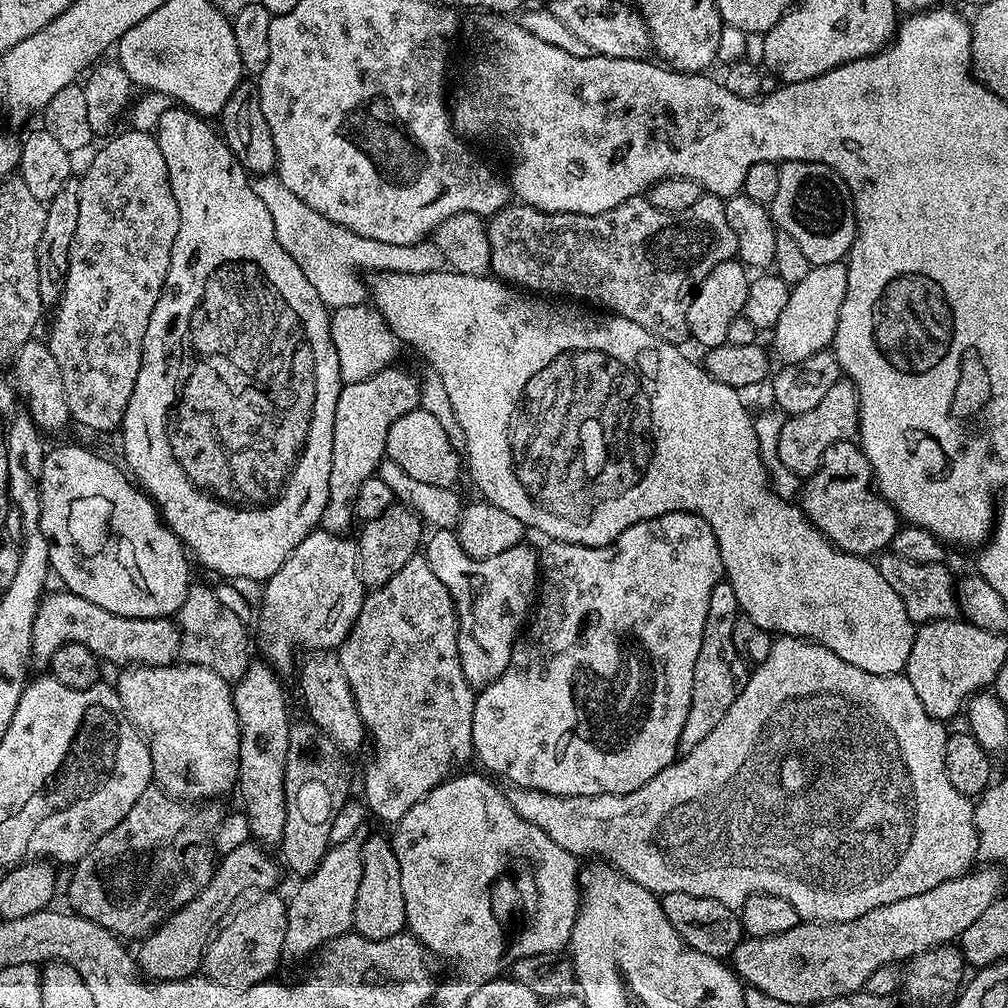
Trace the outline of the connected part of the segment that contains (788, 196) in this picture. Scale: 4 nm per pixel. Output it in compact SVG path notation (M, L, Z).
M809 160L784 161L770 211L777 229L798 242L813 266L841 263L856 241L856 211L850 190L838 173L825 164Z

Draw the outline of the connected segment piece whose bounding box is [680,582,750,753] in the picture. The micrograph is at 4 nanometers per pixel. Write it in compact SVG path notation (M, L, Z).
M721 582L714 586L710 594L710 610L706 610L706 630L702 638L702 650L698 650L698 662L694 662L694 690L690 694L690 714L686 714L686 726L682 726L680 752L694 750L722 718L726 718L726 710L734 706L734 698L742 694L744 684L750 675L749 665L734 650L734 622L741 616L738 606L738 594L734 594L734 586Z

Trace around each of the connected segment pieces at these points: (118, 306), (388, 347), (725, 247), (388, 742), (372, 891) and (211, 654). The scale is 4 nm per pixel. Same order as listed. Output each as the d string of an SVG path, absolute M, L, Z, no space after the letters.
M127 131L121 136L113 135L111 138L105 139L101 143L105 144L97 150L96 157L89 162L84 177L78 180L80 189L78 230L74 230L74 242L70 246L70 260L64 279L64 289L60 300L54 305L56 317L52 320L52 329L49 330L48 336L46 335L47 346L58 361L58 370L62 370L62 386L66 386L66 402L70 406L72 420L75 423L80 423L84 428L93 428L96 432L108 432L111 428L119 429L123 425L126 406L130 402L130 394L134 394L134 382L138 378L138 370L142 362L142 342L146 338L146 326L150 326L150 314L154 314L154 306L164 289L166 274L170 270L174 242L178 238L178 222L180 221L178 202L174 202L166 161L162 158L162 150L158 150L155 135L151 132Z
M344 302L340 309L333 311L330 316L330 334L334 348L338 350L340 378L344 384L362 382L378 370L393 367L396 355L402 351L402 345L396 335L389 330L387 322L375 307L364 302Z
M711 194L700 195L698 202L694 202L694 206L690 206L678 214L658 210L643 195L630 198L626 202L614 206L614 210L606 210L602 214L543 212L537 208L531 208L528 204L516 202L497 212L487 221L487 226L488 245L490 246L490 272L493 277L499 278L517 289L527 290L532 294L547 294L552 298L571 298L576 302L587 302L589 305L611 315L630 318L630 322L638 322L638 326L650 330L650 334L658 334L658 338L675 345L682 343L684 339L689 337L688 311L690 310L690 302L692 297L695 296L697 288L706 278L706 274L710 274L710 270L714 270L714 266L718 266L718 262L733 259L738 250L738 238L734 238L734 229L730 227L730 222L726 219L724 200Z
M417 558L406 562L406 566L402 566L402 570L398 570L398 574L394 574L394 578L390 578L390 582L386 582L380 588L371 589L365 595L362 610L358 610L358 618L354 622L350 634L340 643L338 655L342 674L346 674L346 682L350 682L350 690L354 702L358 706L360 721L364 724L365 733L370 737L370 744L376 747L376 764L370 765L364 772L362 799L371 815L373 812L378 819L385 820L388 826L392 826L402 818L402 814L406 814L406 810L410 810L410 806L414 806L414 802L426 798L426 794L430 794L430 790L434 790L434 786L438 786L443 780L453 775L455 768L452 767L455 764L464 764L468 759L471 761L474 756L472 723L474 722L476 692L466 678L466 674L462 674L462 662L458 658L456 607L452 601L450 590L446 586L442 586L442 578L435 576L434 570L430 570L427 560Z
M371 836L365 839L362 848L362 882L358 886L354 918L354 931L371 940L390 938L405 931L406 902L402 898L402 870L398 870L398 858L392 849L391 839L385 836Z
M193 583L178 613L180 630L179 659L185 664L201 664L206 670L214 670L229 682L242 679L246 674L248 657L248 632L245 621L238 618L227 606L222 606L215 587Z

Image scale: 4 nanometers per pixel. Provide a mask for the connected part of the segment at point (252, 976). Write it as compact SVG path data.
M276 894L257 895L260 897L249 908L242 909L215 933L202 965L209 980L231 988L249 988L264 983L275 973L272 971L279 966L284 956L288 906L285 897L272 895Z

